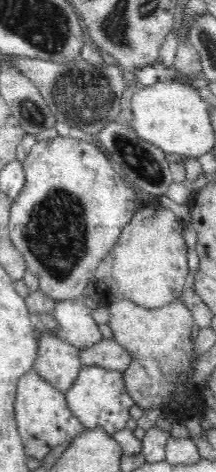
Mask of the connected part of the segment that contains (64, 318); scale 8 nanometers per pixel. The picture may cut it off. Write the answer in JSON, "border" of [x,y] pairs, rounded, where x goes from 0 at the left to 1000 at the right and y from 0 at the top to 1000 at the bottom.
{"border":[[[287,638],[250,657],[273,697],[241,701],[278,718],[315,722],[356,739],[412,735],[472,716],[454,684],[421,669],[421,657],[380,638]]]}

